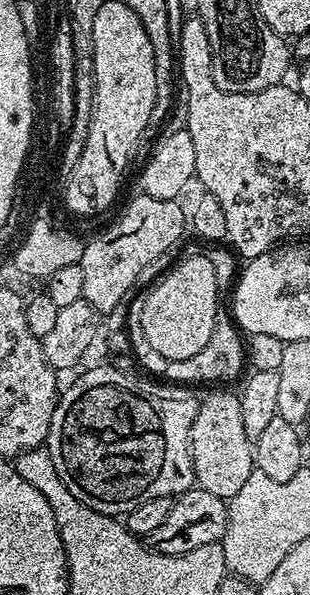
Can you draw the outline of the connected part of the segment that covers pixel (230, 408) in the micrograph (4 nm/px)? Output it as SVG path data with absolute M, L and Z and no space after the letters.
M210 388L210 393L197 401L197 410L189 427L189 458L193 462L196 484L222 499L232 497L255 469L253 446L243 427L241 398L236 392L228 393L225 389L228 388Z

